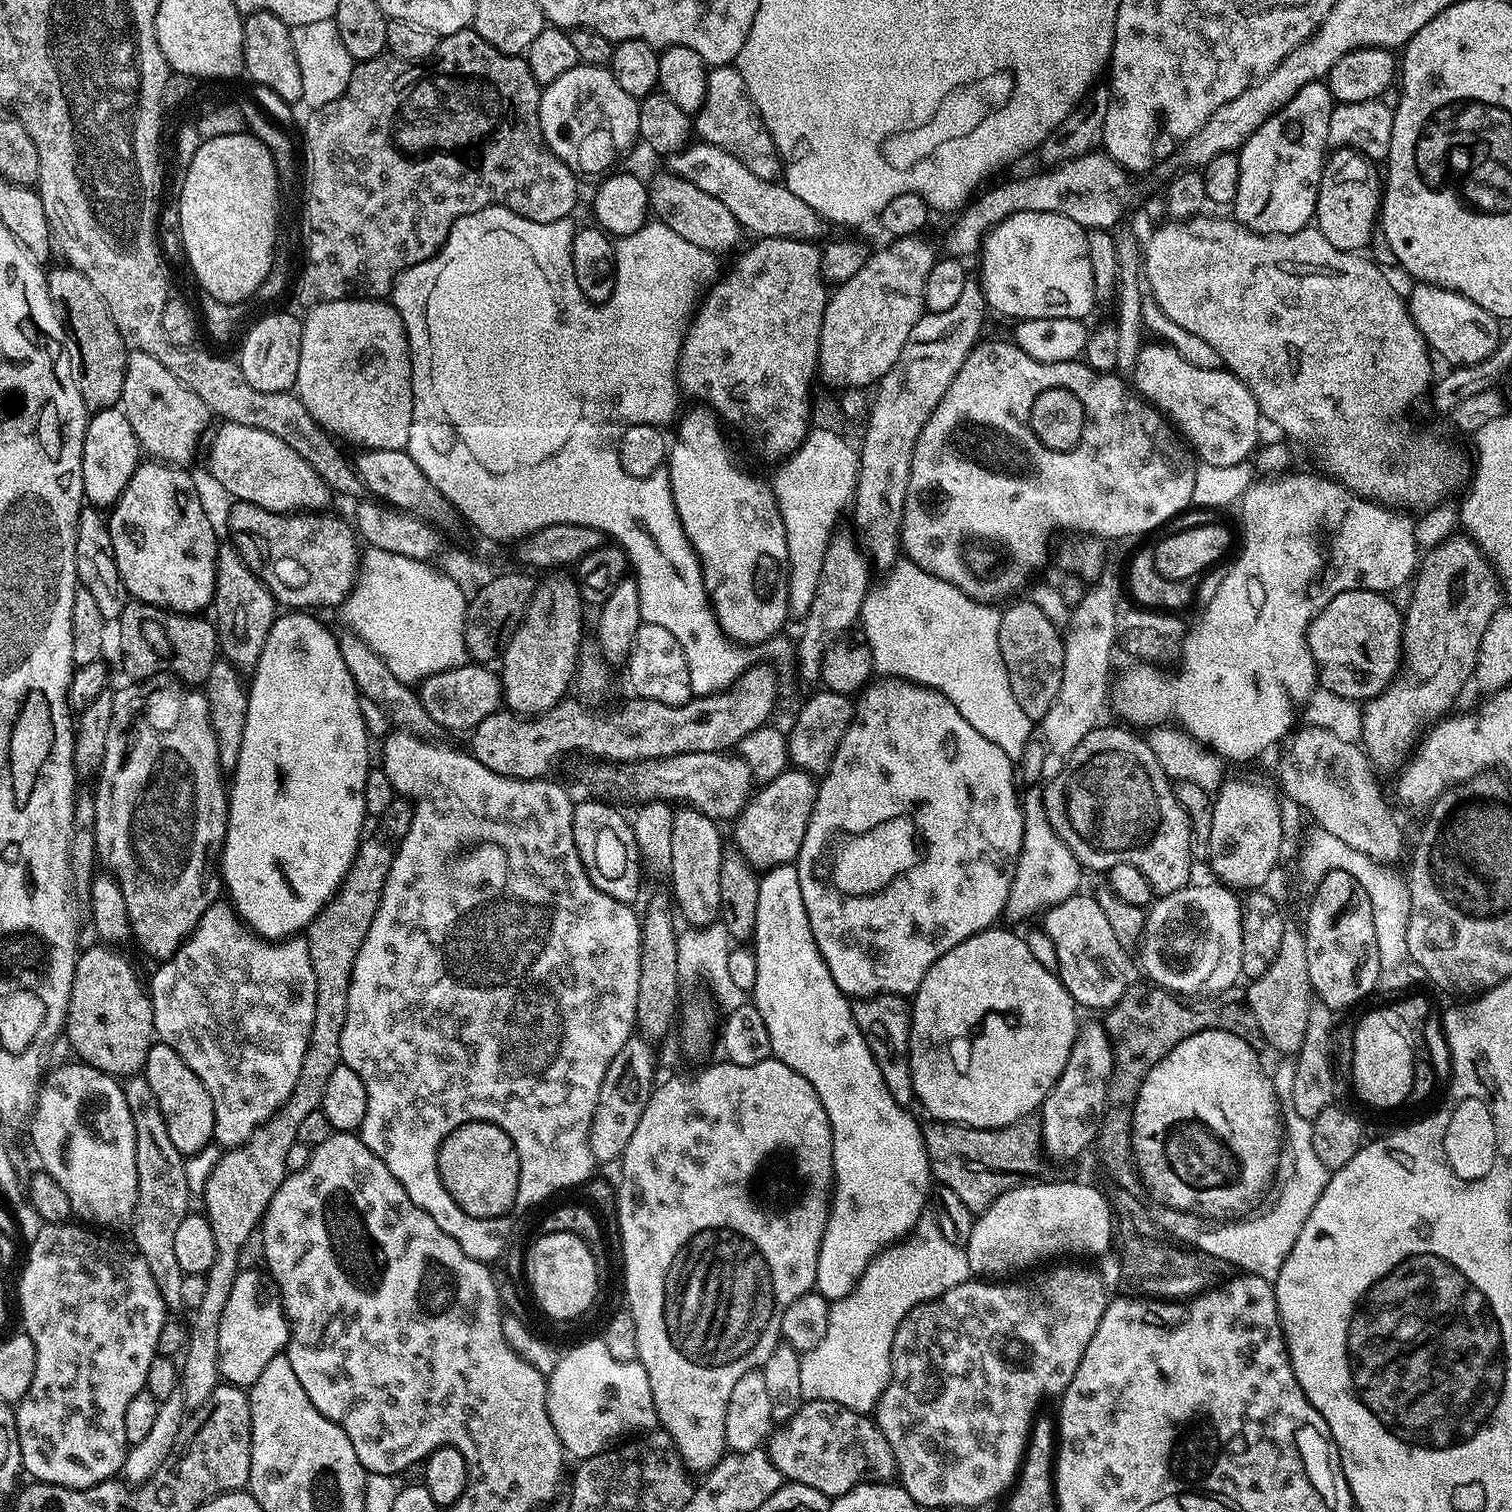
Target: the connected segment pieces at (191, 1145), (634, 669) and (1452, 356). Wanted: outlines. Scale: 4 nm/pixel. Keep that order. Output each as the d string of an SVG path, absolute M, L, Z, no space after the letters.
M153 1043L150 1054L144 1063L144 1077L150 1082L150 1090L154 1090L154 1098L158 1098L158 1110L162 1110L162 1118L166 1122L166 1130L170 1134L170 1142L178 1146L184 1157L189 1157L213 1143L214 1137L214 1102L202 1086L198 1074L182 1062L182 1058L169 1044Z
M641 623L634 634L632 649L626 661L628 680L632 683L635 695L641 700L662 702L666 706L678 706L693 699L690 686L690 670L686 666L686 654L682 654L682 646L670 630L662 626Z
M1418 282L1412 287L1409 296L1406 296L1412 321L1418 326L1429 349L1437 357L1440 355L1442 359L1449 360L1449 365L1482 363L1501 344L1502 329L1497 317L1470 302L1470 298L1451 292L1449 288L1439 288L1436 284Z

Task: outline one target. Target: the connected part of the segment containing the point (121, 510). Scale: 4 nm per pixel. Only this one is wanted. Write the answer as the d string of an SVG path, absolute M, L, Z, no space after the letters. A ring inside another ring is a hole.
M144 462L136 469L135 474L130 478L126 490L112 505L107 513L108 529L110 530L110 542L114 546L114 558L118 562L118 574L126 586L129 597L133 601L142 604L153 604L155 608L167 608L169 612L187 612L189 614L200 614L211 605L216 589L216 554L218 543L216 544L216 532L212 529L212 520L204 513L204 504L200 501L200 496L196 493L196 484L187 476L185 469L180 466L162 464L159 462Z

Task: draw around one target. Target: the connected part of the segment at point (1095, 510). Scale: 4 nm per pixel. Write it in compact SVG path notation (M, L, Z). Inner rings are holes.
M996 340L993 344L984 343L977 343L972 353L966 358L966 362L962 362L962 370L958 370L954 382L950 382L942 402L938 402L926 426L922 426L922 434L918 434L916 445L912 447L912 465L908 475L902 530L898 541L907 559L913 560L922 570L961 588L967 582L968 576L972 574L976 574L978 582L982 582L982 562L988 560L988 564L999 564L1003 557L1000 555L1003 552L1008 552L1007 563L1022 570L1035 570L1042 567L1047 560L1049 563L1048 539L1051 538L1052 531L1056 527L1069 528L1070 531L1076 532L1072 534L1103 538L1105 541L1106 539L1116 540L1119 536L1140 536L1143 532L1152 532L1155 528L1162 527L1171 516L1178 515L1187 504L1193 503L1198 492L1196 489L1197 461L1189 445L1181 439L1177 429L1157 409L1133 395L1129 385L1127 383L1124 385L1116 374L1096 372L1087 362L1080 360L1038 362L1030 358L1030 354L1026 354L1014 342L1003 344L1002 341ZM930 496L936 496L936 500L944 502L940 504L942 516L930 516Z

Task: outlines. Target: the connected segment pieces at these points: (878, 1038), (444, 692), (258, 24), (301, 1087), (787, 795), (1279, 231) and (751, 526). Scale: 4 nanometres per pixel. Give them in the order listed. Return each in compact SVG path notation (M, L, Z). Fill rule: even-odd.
M882 992L878 996L865 996L852 1004L852 1013L858 1022L862 1038L866 1038L866 1046L870 1046L874 1062L878 1062L878 1070L882 1070L882 1082L886 1082L890 1098L894 1098L894 1102L899 1104L911 1105L914 1093L912 1067L908 1057L912 1037L912 1010L909 997L895 996L889 992Z
M469 662L460 668L451 668L445 672L439 672L433 676L427 676L418 685L420 704L434 718L441 729L452 732L464 732L474 729L483 722L486 717L502 708L502 689L500 678L495 671L488 666L481 666L476 662Z
M250 12L243 17L244 22L244 72L253 80L253 85L260 85L274 90L278 97L291 106L299 105L302 101L302 70L298 70L298 58L294 52L292 41L293 29L282 18L269 12Z
M369 835L361 839L360 848L356 852L354 862L346 874L344 883L333 896L332 901L322 909L306 929L306 939L310 950L310 962L314 966L314 978L316 979L316 1009L314 1010L314 1026L310 1030L310 1042L306 1050L306 1058L302 1062L302 1074L298 1074L298 1082L290 1094L290 1098L280 1109L268 1119L250 1138L238 1148L229 1148L217 1159L210 1178L206 1178L206 1186L202 1193L204 1199L203 1215L207 1216L208 1223L214 1230L214 1246L216 1257L206 1273L208 1285L206 1295L202 1297L202 1303L191 1309L190 1323L188 1324L188 1346L182 1353L179 1361L180 1387L178 1394L184 1400L185 1409L191 1410L202 1406L206 1398L221 1383L220 1359L218 1358L218 1326L222 1322L222 1310L226 1310L226 1298L230 1298L230 1290L236 1281L237 1272L241 1271L240 1251L248 1239L253 1239L254 1233L259 1229L264 1212L268 1208L270 1198L278 1190L286 1175L286 1153L290 1146L294 1146L298 1138L298 1125L301 1124L312 1112L319 1109L322 1102L322 1094L326 1090L326 1082L330 1079L330 1073L341 1064L340 1043L342 1042L342 1026L346 1022L346 1006L350 994L350 978L354 970L354 958L358 958L358 950L362 950L362 942L366 938L366 930L370 930L370 922L374 922L374 914L378 910L378 902L382 902L382 890L386 886L386 878L390 874L394 848L387 839L379 835Z
M786 770L769 784L763 785L749 799L734 821L734 846L757 870L767 870L779 864L790 864L800 854L802 838L816 801L817 781L804 770Z
M1327 83L1302 86L1286 106L1282 106L1248 141L1240 145L1238 194L1234 219L1260 236L1285 236L1301 232L1313 223L1320 175L1329 151L1328 131L1334 107Z
M692 406L688 413L679 417L676 428L676 441L673 439L670 444L670 451L666 461L666 479L670 482L670 490L674 494L674 506L676 507L676 517L682 522L682 530L686 538L692 544L692 549L696 551L696 556L700 560L700 569L704 575L704 589L708 592L708 599L712 605L712 612L716 615L716 621L720 623L721 630L729 640L741 646L753 646L752 644L763 645L781 631L784 619L789 619L788 611L788 551L786 550L786 530L782 526L782 514L776 501L776 494L771 483L759 480L756 476L751 476L748 472L743 472L736 465L736 456L732 453L732 448L728 445L726 437L720 433L722 429L721 421L715 411L704 409L704 406Z

